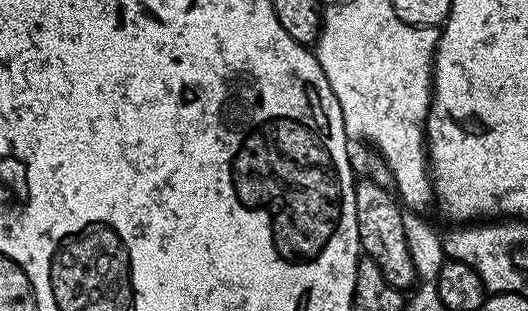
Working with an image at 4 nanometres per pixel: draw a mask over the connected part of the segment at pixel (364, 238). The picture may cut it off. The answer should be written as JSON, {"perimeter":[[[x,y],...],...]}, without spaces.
{"perimeter":[[[371,180],[359,181],[354,191],[356,192],[356,228],[361,253],[376,260],[376,264],[380,264],[380,272],[384,272],[384,280],[388,280],[388,284],[392,284],[397,290],[409,291],[415,285],[418,273],[412,264],[408,244],[404,240],[403,207],[387,187]]]}

